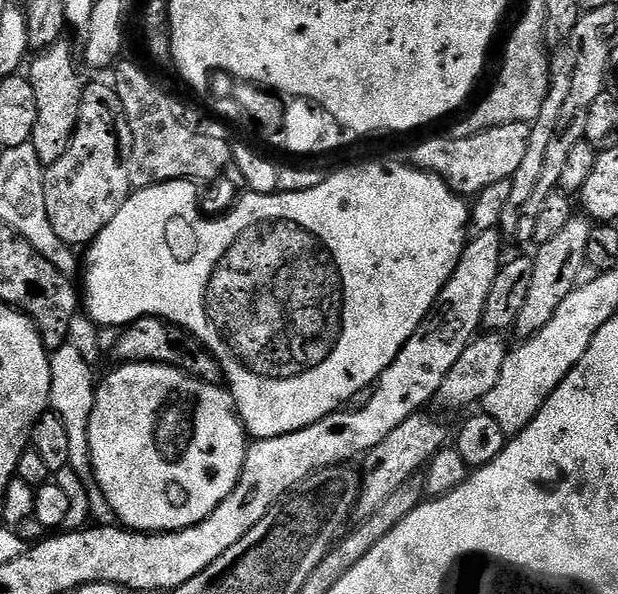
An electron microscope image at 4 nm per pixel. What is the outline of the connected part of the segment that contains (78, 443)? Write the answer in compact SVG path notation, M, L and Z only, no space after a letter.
M77 312L73 316L70 324L69 336L67 337L68 345L50 351L51 359L51 404L50 413L56 414L61 420L61 424L65 424L65 429L69 435L69 470L75 473L79 478L87 478L83 482L83 486L87 489L87 506L91 509L91 514L96 523L101 526L116 525L117 519L113 508L109 504L109 500L105 500L105 492L101 492L101 488L95 483L92 477L91 469L91 449L89 448L89 420L93 412L93 404L95 403L95 391L97 389L97 377L91 371L91 366L95 365L101 358L101 348L99 346L98 325L92 321L90 317L83 312Z

